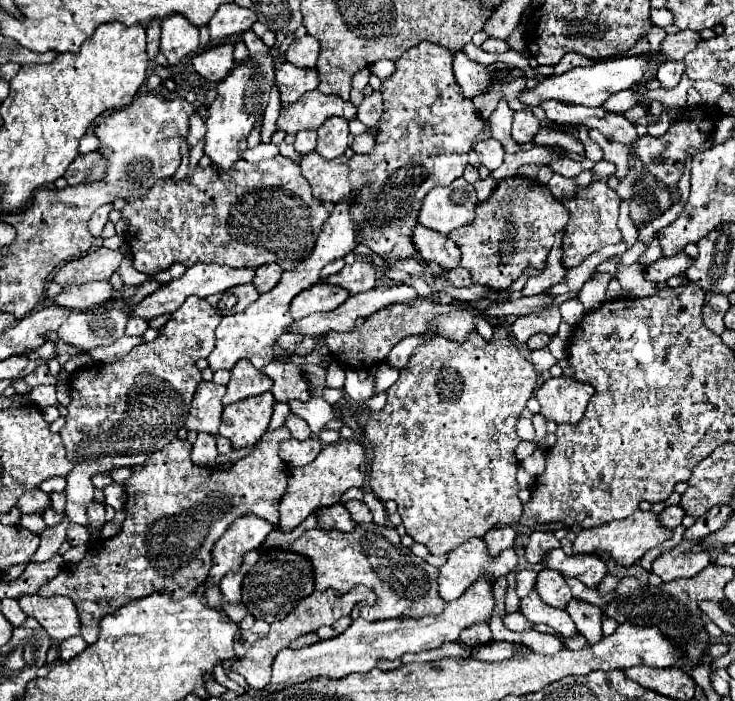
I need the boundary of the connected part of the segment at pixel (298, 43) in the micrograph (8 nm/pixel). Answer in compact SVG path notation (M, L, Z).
M309 34L295 40L285 52L285 60L293 62L299 68L315 68L317 58L319 58L319 42Z

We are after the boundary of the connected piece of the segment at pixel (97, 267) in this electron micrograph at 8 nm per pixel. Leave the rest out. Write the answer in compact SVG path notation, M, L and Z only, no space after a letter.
M105 246L89 252L77 260L63 264L57 274L51 278L55 284L85 284L93 280L109 280L111 274L119 268L123 256L119 250L109 250Z

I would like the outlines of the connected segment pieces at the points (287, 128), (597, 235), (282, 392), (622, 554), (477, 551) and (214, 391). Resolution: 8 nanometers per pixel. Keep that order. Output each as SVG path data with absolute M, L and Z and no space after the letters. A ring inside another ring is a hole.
M313 90L303 94L295 104L283 106L275 126L287 134L297 134L301 130L317 130L329 116L343 116L343 100L337 94Z
M595 180L589 188L579 188L577 196L573 200L563 202L567 210L571 212L571 220L563 230L563 264L567 268L573 268L581 264L589 254L595 250L607 246L607 244L617 244L621 242L621 230L617 228L617 216L619 216L619 202L621 198L617 196L615 190L607 186L603 180Z
M273 360L269 362L269 366L263 368L263 372L273 380L271 392L275 394L277 402L287 404L291 400L299 400L299 402L309 400L309 390L301 374L301 368L297 364Z
M635 510L631 516L627 516L623 520L613 520L609 524L605 524L605 526L595 528L595 530L581 530L579 536L573 542L573 552L577 552L577 554L597 554L597 552L603 550L617 564L621 564L621 566L633 566L637 560L641 560L641 556L647 550L659 546L667 538L671 538L671 530L663 528L657 522L657 514Z
M469 538L463 546L451 550L451 552L447 554L447 564L443 564L443 566L439 568L439 594L441 594L441 598L445 598L445 600L455 600L455 598L459 598L473 582L477 582L477 578L509 574L515 566L517 566L517 554L515 554L513 548L505 548L505 550L501 550L497 556L491 556L483 538Z
M201 382L193 396L185 428L189 432L199 432L199 434L201 432L217 434L223 412L223 404L221 404L223 394L225 394L225 386L217 386L215 382Z

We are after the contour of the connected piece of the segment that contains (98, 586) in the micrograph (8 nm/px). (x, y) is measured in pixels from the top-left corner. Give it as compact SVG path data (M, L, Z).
M287 426L267 432L261 440L261 446L253 454L237 460L229 470L193 464L191 444L187 444L187 440L175 438L163 450L155 452L145 464L133 466L133 476L125 486L127 518L121 526L121 532L115 538L101 540L93 548L89 548L79 564L65 564L51 582L43 584L37 590L37 596L69 596L75 602L77 612L83 620L81 636L87 644L97 642L103 616L113 614L135 598L145 598L153 592L169 594L171 600L183 600L191 596L209 574L211 546L223 536L223 532L231 526L235 518L255 514L257 518L263 518L277 526L277 502L287 482L287 464L279 458L277 452L279 444L287 438L291 438Z

